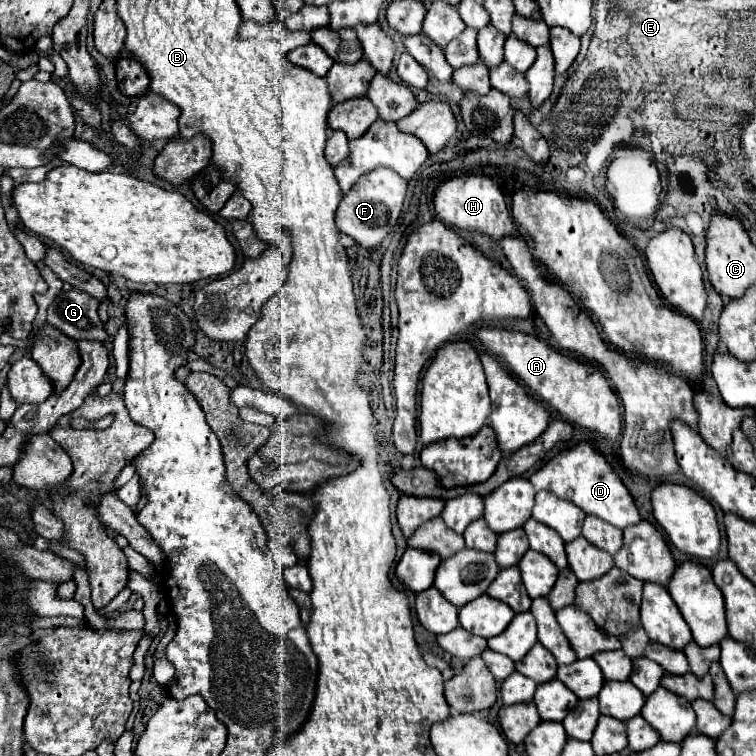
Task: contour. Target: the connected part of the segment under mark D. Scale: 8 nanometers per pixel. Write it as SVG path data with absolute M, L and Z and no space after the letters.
M581 443L573 449L559 453L551 461L547 461L539 471L535 471L529 481L535 487L535 491L555 493L559 499L575 503L587 515L599 517L617 529L627 529L641 521L641 515L631 493L617 477L617 473L609 467L601 451L597 451L591 443Z

